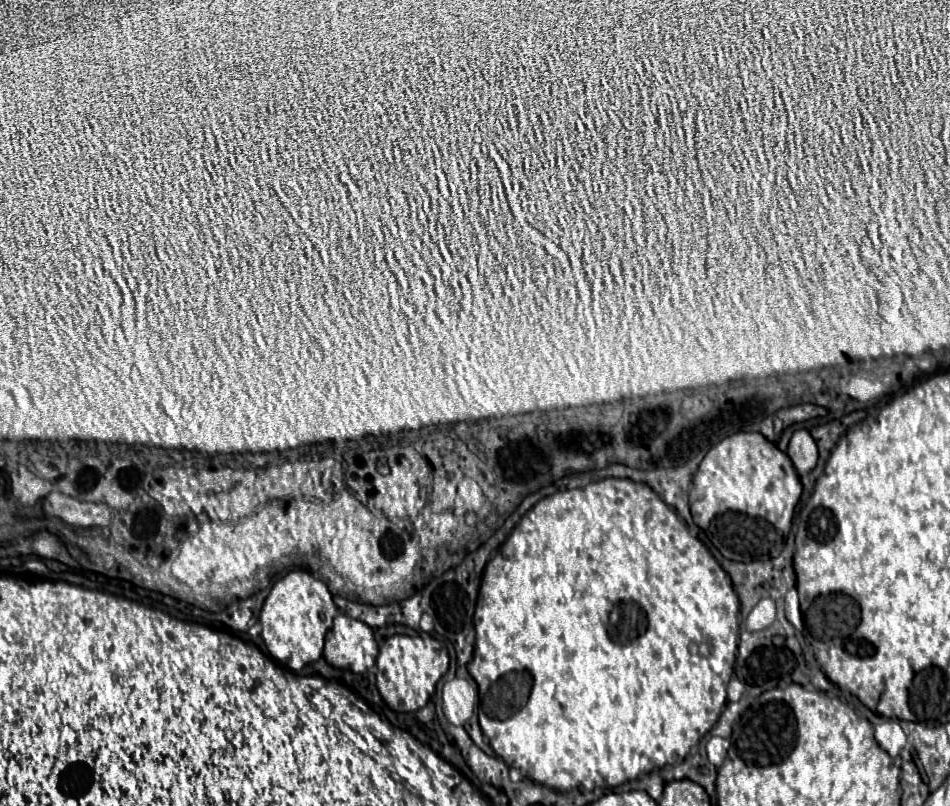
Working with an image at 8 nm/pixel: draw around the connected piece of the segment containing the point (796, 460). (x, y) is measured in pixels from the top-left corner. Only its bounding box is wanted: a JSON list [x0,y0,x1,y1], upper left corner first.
[788,430,818,474]

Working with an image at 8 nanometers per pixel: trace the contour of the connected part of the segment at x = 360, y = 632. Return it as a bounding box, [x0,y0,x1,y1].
[324,614,378,672]

